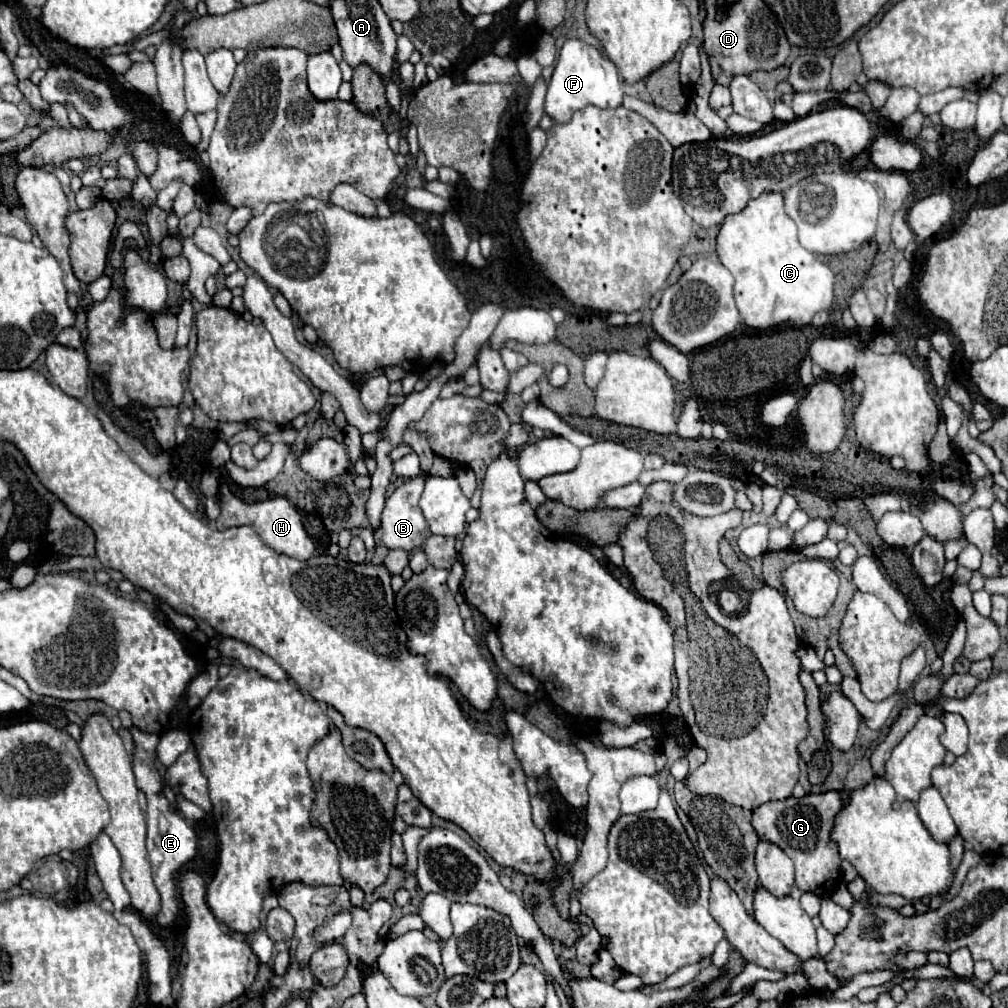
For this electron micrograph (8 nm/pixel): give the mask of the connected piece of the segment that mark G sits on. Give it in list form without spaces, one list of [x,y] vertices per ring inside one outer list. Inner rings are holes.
[[[839,791],[823,795],[805,795],[801,799],[789,797],[785,801],[771,801],[753,811],[751,825],[761,841],[779,845],[795,863],[795,885],[801,891],[811,891],[819,897],[829,897],[839,883],[839,851],[831,837],[835,817],[841,811]]]

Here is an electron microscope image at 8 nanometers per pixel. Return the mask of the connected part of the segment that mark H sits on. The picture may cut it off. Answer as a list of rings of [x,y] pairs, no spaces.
[[[221,483],[219,499],[221,499],[221,515],[217,519],[217,529],[219,531],[231,529],[231,527],[239,527],[239,525],[249,525],[277,553],[289,555],[289,557],[299,559],[299,561],[307,561],[307,559],[315,555],[316,546],[308,533],[305,533],[302,515],[297,513],[295,507],[291,507],[291,503],[285,497],[273,497],[273,499],[267,499],[267,501],[259,501],[259,503],[247,505],[243,501],[235,499],[235,495],[229,491],[229,487],[225,483]]]

